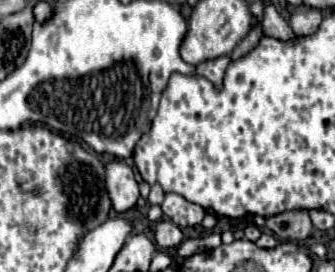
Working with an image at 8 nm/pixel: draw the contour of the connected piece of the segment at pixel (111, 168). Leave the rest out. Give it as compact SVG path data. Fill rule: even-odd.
M119 160L109 162L107 172L105 172L105 184L107 184L107 192L113 202L115 212L123 214L137 204L139 184L133 176L133 170L127 164L123 164Z

